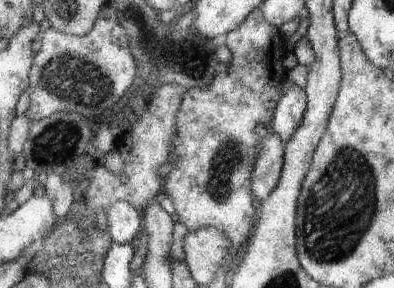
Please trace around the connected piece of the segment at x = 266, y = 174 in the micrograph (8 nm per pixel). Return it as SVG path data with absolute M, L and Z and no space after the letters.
M262 134L260 137L252 188L256 198L264 203L273 196L281 182L286 154L284 142L277 134Z

